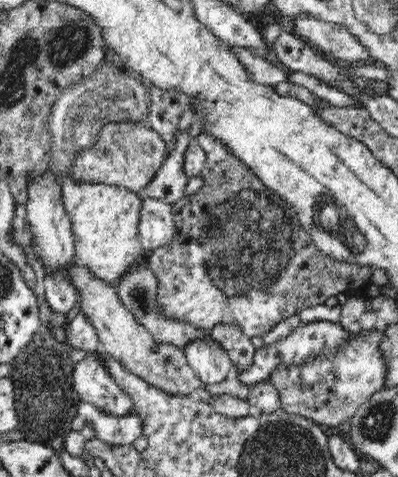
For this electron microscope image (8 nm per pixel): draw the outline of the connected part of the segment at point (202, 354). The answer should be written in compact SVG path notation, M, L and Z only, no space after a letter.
M194 341L185 348L185 353L187 363L194 369L202 386L220 384L228 378L232 361L228 353L218 345L206 341Z

